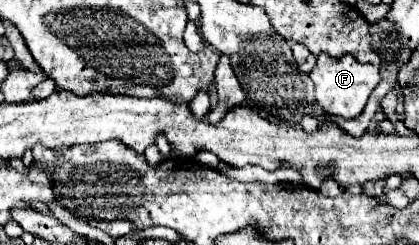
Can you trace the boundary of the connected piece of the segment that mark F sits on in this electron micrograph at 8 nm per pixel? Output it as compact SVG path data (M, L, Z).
M327 53L319 55L317 65L309 73L309 77L315 85L315 101L325 109L325 113L335 115L335 117L343 117L343 119L359 117L363 113L367 97L381 81L377 65L363 65L353 55L333 59Z

